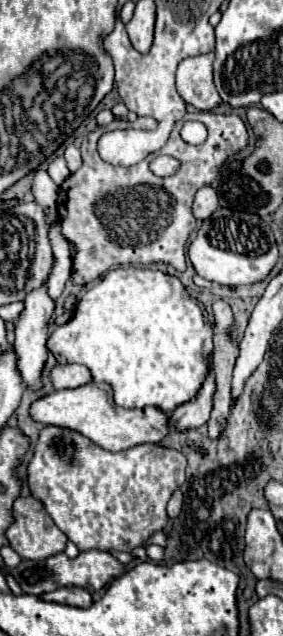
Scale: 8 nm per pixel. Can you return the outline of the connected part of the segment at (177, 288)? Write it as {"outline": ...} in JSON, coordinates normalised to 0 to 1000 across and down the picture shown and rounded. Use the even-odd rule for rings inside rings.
{"outline":[[[438,417],[300,450],[261,498],[198,514],[198,520],[170,530],[170,549],[198,568],[304,574],[325,583],[332,599],[375,599],[396,605],[403,634],[452,643],[544,637],[601,649],[650,631],[671,631],[721,599],[735,558],[756,546],[756,514],[728,498],[728,483],[664,464],[622,432],[523,420]]]}

